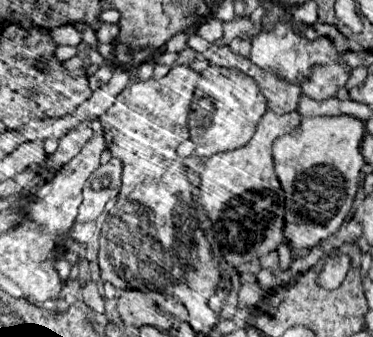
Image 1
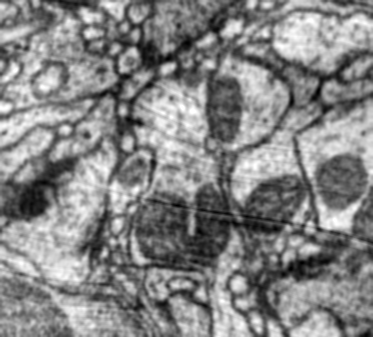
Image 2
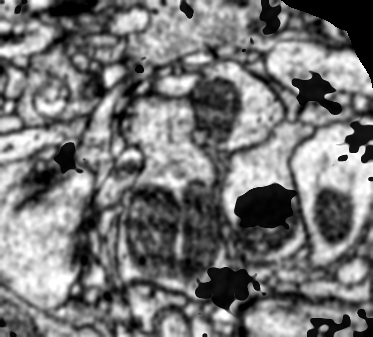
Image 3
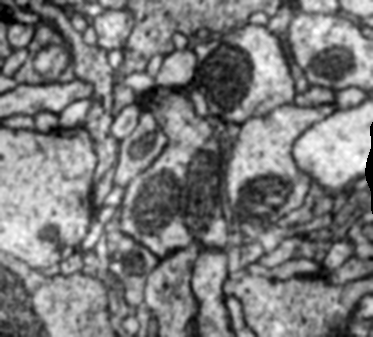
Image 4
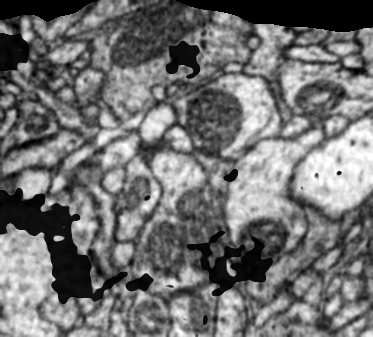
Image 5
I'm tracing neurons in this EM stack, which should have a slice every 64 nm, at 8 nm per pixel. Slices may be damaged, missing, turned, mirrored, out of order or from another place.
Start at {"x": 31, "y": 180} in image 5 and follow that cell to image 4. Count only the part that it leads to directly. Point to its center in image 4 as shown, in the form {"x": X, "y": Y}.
{"x": 46, "y": 123}

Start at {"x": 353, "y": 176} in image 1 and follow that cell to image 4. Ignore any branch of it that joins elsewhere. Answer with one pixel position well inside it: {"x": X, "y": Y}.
{"x": 336, "y": 152}

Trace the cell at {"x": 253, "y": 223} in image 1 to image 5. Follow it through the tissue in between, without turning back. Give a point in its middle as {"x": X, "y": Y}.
{"x": 257, "y": 192}

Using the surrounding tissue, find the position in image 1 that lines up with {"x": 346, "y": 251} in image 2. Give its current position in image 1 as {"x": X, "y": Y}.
{"x": 326, "y": 262}

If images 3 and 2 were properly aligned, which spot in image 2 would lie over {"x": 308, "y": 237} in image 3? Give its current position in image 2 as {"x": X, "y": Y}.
{"x": 320, "y": 197}

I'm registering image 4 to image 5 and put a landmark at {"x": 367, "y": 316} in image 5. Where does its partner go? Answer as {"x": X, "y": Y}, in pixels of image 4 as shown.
{"x": 369, "y": 277}

